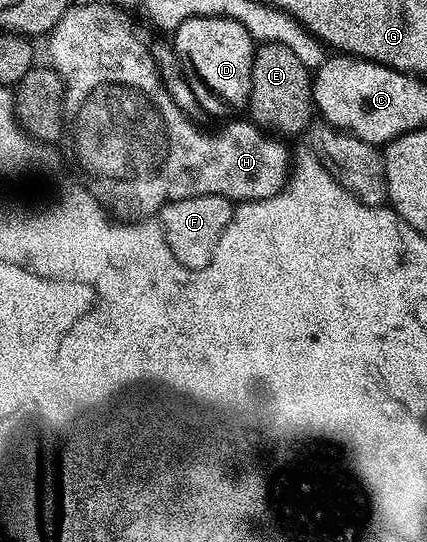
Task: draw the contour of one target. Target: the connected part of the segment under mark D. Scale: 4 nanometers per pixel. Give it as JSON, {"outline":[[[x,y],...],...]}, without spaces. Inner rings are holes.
{"outline":[[[224,16],[189,18],[175,29],[173,47],[185,70],[185,78],[199,95],[201,106],[208,117],[231,118],[239,114],[234,112],[239,112],[242,108],[244,111],[248,107],[251,98],[251,71],[257,47],[250,28]]]}

